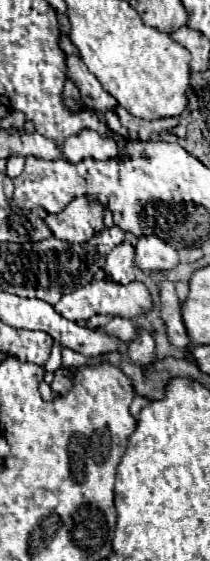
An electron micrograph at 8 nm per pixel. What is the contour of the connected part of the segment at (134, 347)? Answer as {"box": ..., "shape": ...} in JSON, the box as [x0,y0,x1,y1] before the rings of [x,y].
{"box":[128,327,156,369],"shape":[[[140,327],[140,333],[134,341],[130,341],[130,351],[128,357],[134,361],[134,365],[140,365],[142,369],[146,369],[146,365],[152,365],[156,361],[156,345],[152,335]]]}

